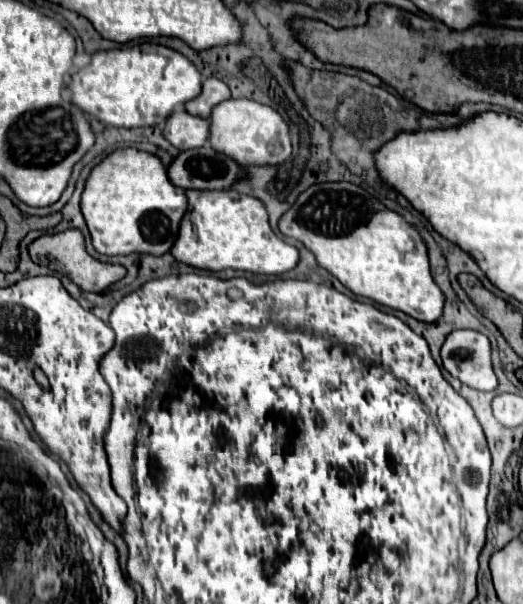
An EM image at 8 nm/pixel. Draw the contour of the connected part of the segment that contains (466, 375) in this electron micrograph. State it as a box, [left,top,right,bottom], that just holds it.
[442,331,498,391]

